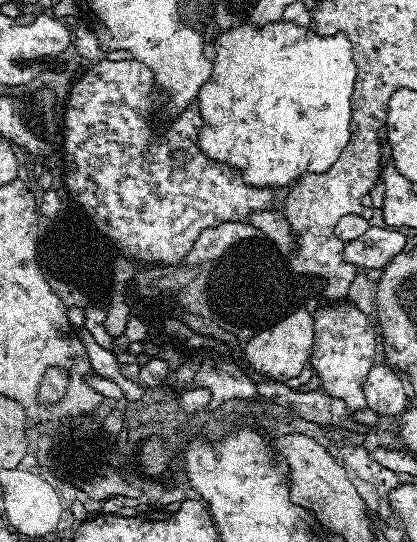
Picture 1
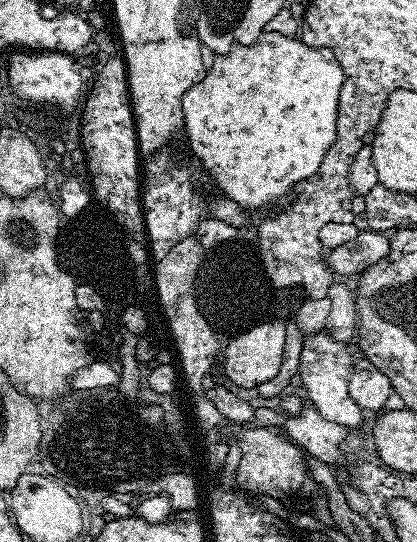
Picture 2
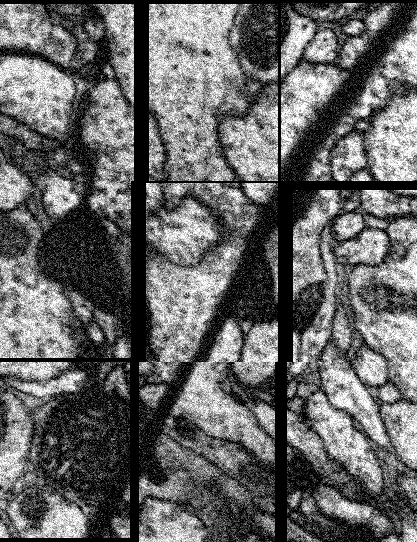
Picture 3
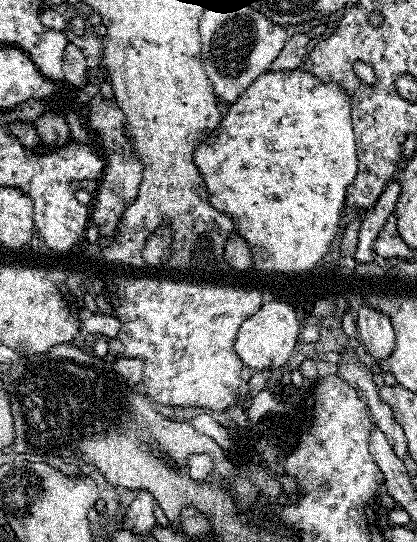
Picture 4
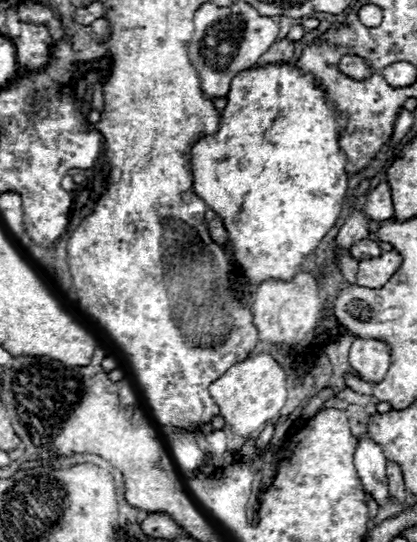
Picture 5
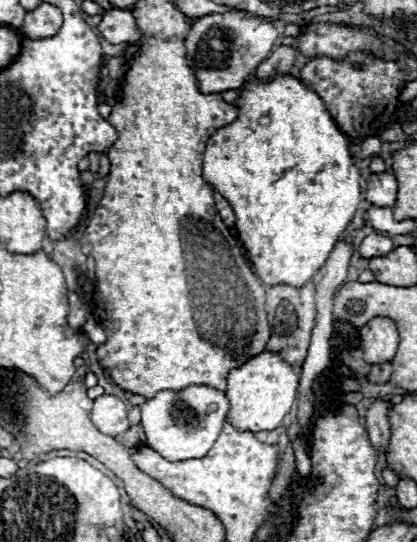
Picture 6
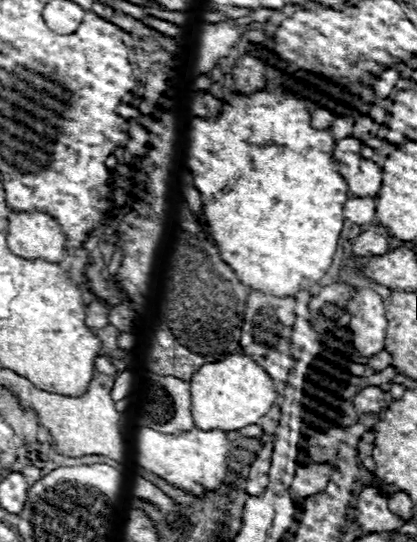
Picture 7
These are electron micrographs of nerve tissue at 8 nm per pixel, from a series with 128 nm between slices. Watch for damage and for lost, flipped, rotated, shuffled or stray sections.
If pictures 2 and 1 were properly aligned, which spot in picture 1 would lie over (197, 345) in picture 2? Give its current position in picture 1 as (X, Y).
(220, 342)

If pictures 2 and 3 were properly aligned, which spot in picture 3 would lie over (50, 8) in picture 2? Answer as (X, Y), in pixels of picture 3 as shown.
(35, 21)

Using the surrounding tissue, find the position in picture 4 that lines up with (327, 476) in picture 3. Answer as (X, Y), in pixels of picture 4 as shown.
(327, 464)

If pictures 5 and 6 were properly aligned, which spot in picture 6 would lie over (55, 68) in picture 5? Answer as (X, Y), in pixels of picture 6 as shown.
(66, 59)

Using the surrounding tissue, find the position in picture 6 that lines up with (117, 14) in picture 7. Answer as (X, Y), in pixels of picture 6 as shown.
(92, 8)

